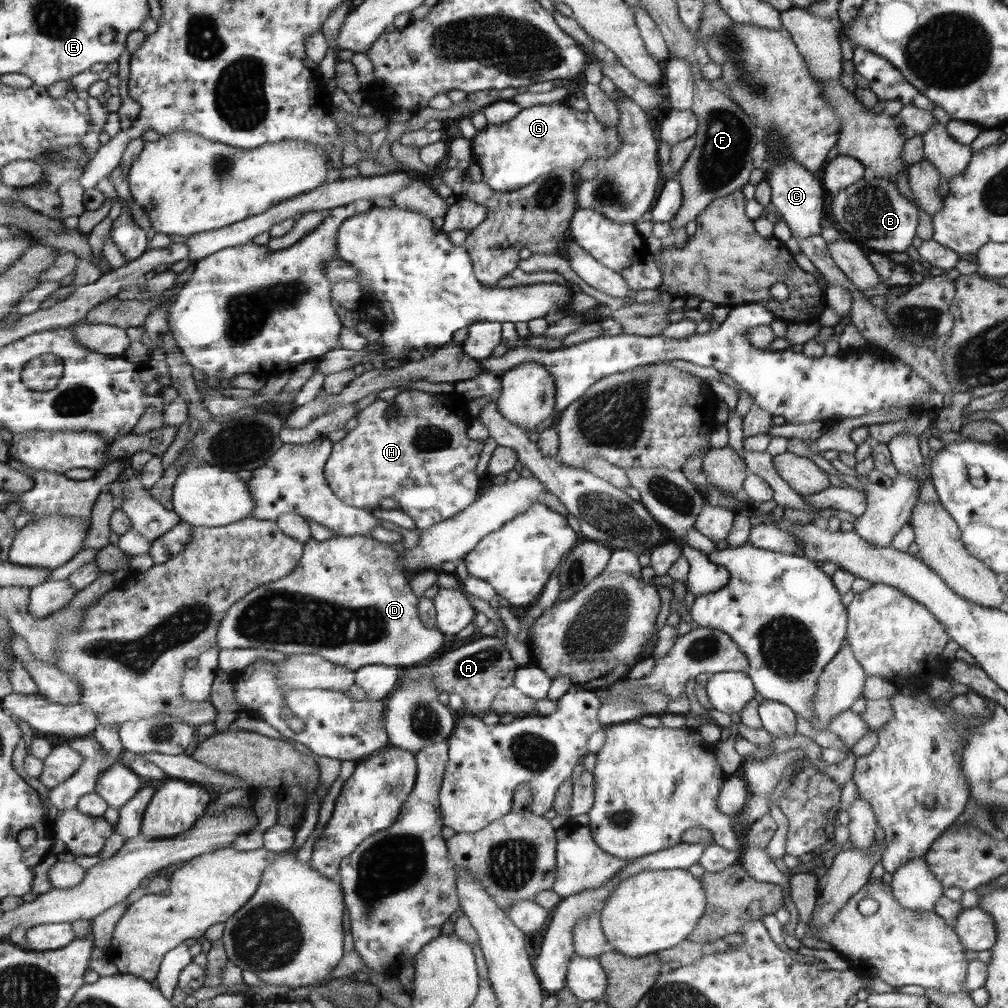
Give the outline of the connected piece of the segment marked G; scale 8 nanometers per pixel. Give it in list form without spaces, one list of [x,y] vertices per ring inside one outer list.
[[[564,101],[524,108],[504,124],[488,124],[472,138],[472,157],[480,166],[483,181],[495,191],[510,192],[528,187],[546,173],[558,169],[577,172],[588,158],[597,158],[599,167],[620,147],[617,126],[606,128],[586,110],[577,112]]]

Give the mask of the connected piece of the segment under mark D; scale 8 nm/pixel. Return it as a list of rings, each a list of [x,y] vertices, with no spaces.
[[[334,536],[321,542],[311,538],[308,542],[305,542],[301,563],[298,564],[298,568],[292,574],[256,588],[245,598],[238,600],[238,603],[229,609],[225,619],[221,621],[220,628],[218,628],[217,644],[220,648],[258,648],[262,650],[277,650],[287,655],[312,654],[323,656],[326,660],[333,661],[334,664],[342,665],[354,672],[366,665],[383,664],[403,669],[416,666],[443,652],[448,648],[449,642],[448,637],[444,633],[439,632],[436,628],[428,628],[421,621],[420,613],[416,606],[416,604],[420,604],[420,599],[414,595],[409,583],[410,581],[407,579],[405,572],[402,572],[400,564],[398,564],[398,553],[392,549],[392,545],[367,536]]]

